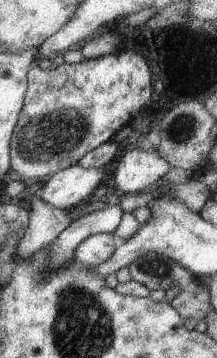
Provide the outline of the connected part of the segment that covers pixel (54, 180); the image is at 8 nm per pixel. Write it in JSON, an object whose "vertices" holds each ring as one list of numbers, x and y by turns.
{"vertices":[[75,164,44,179,36,196,55,209,73,210,88,201,105,181,107,173,103,169,85,169]]}

